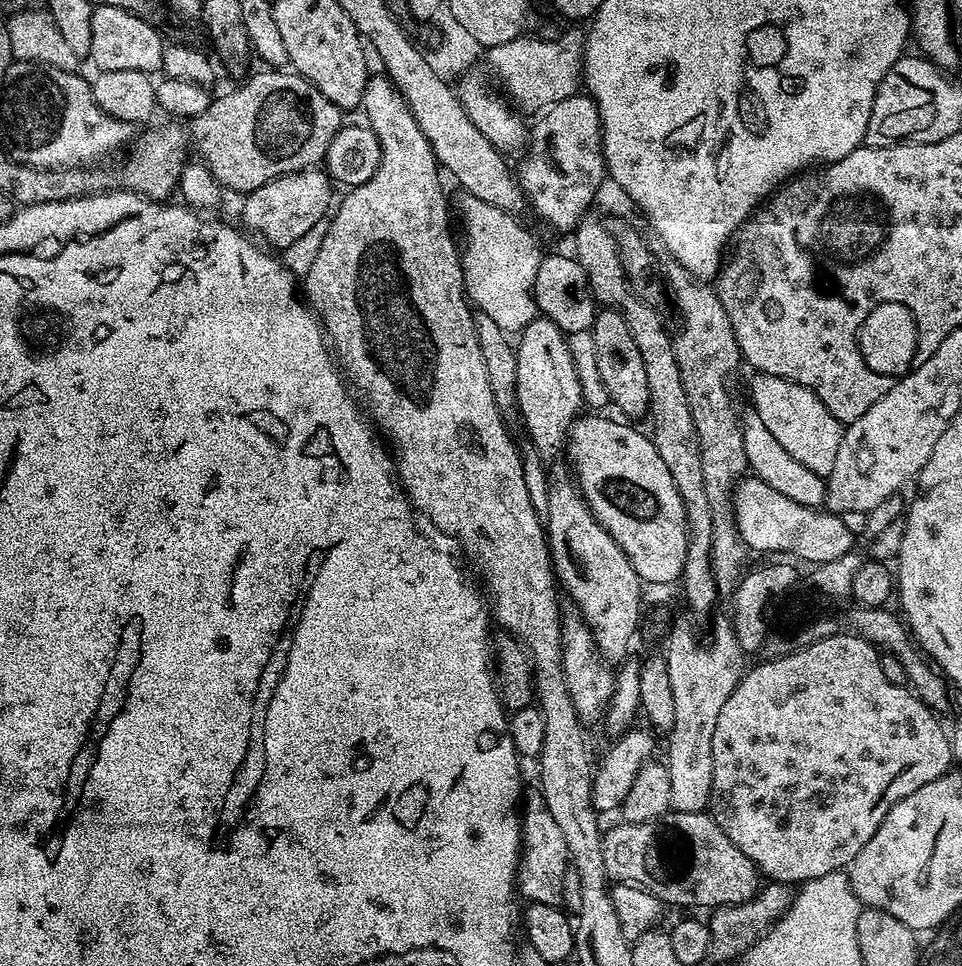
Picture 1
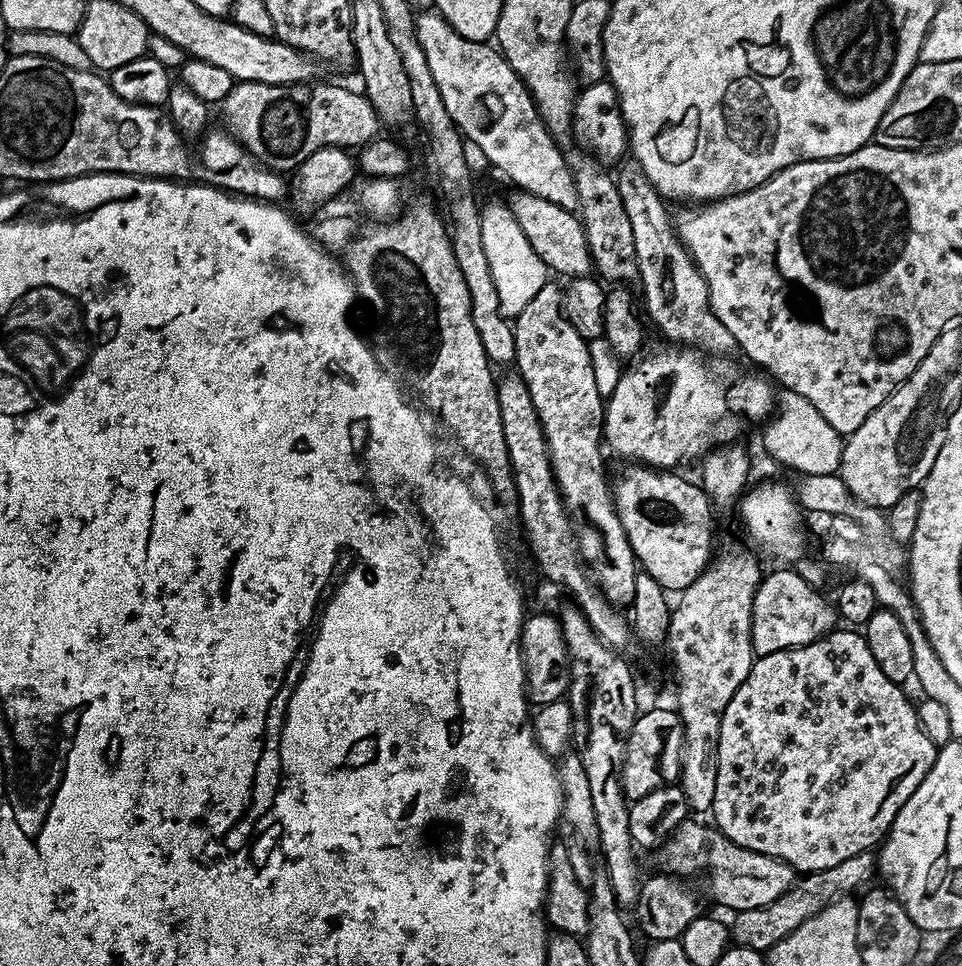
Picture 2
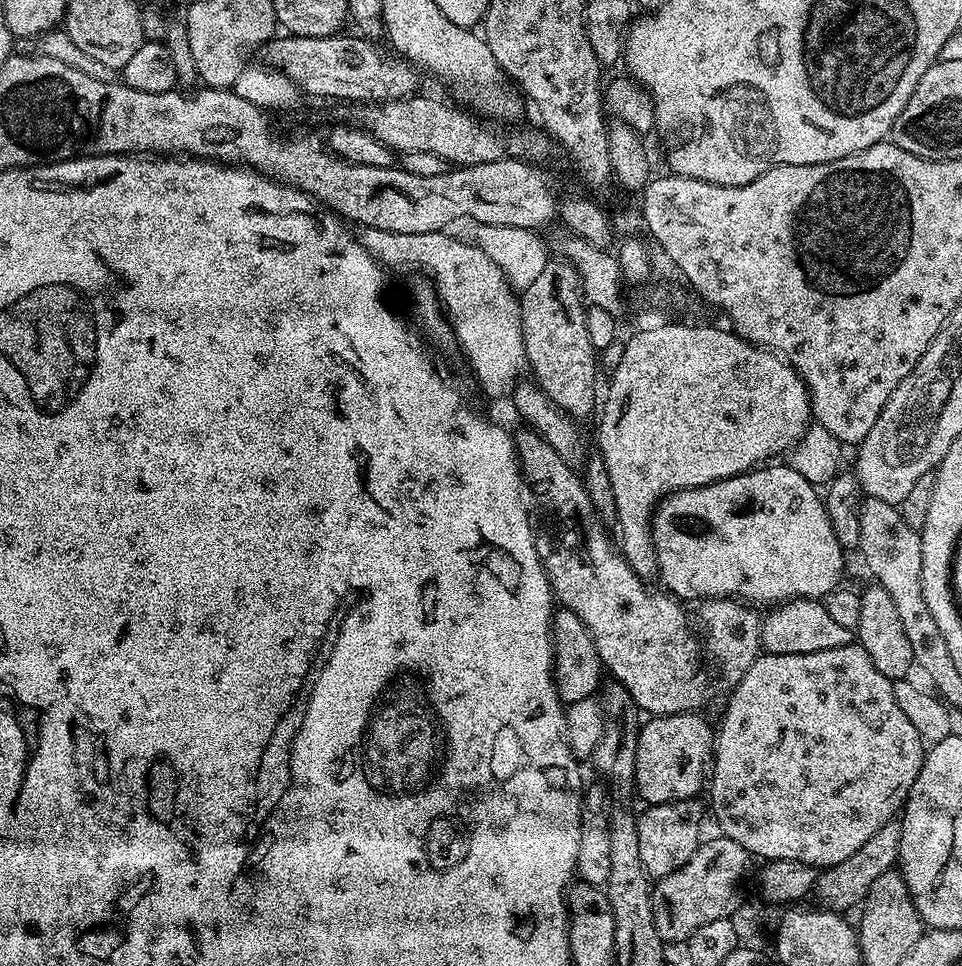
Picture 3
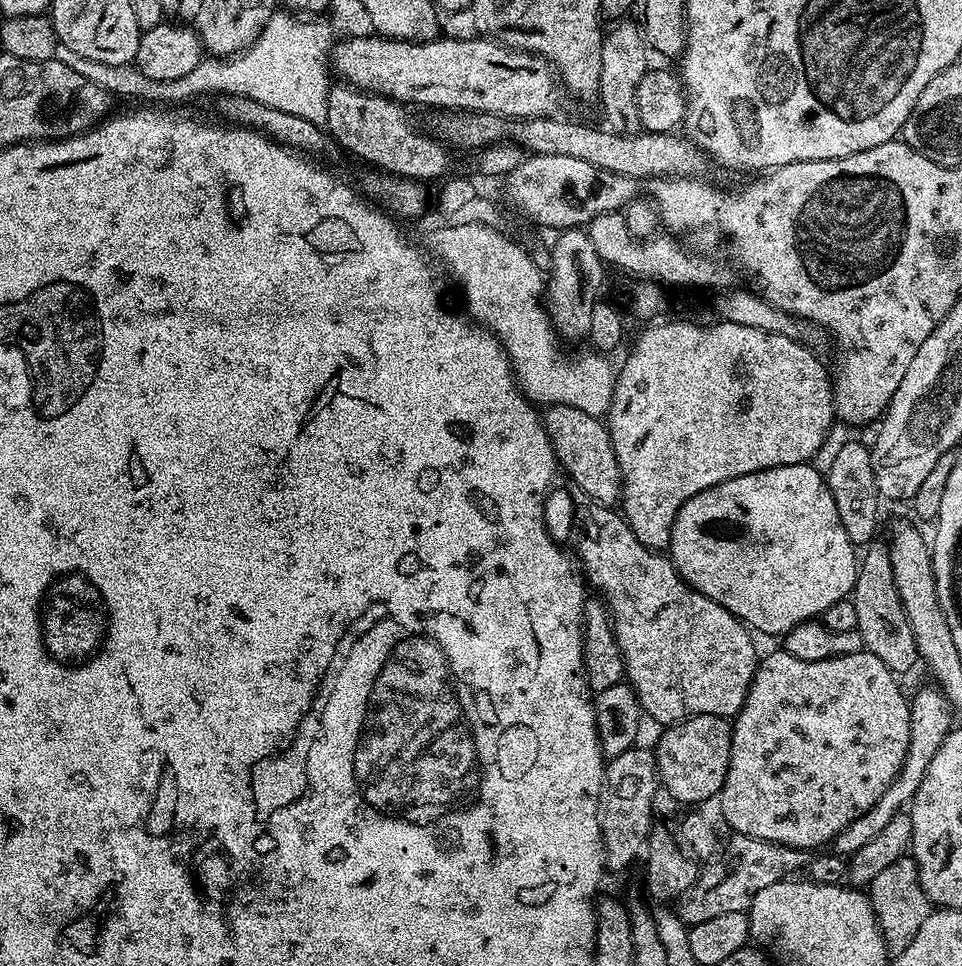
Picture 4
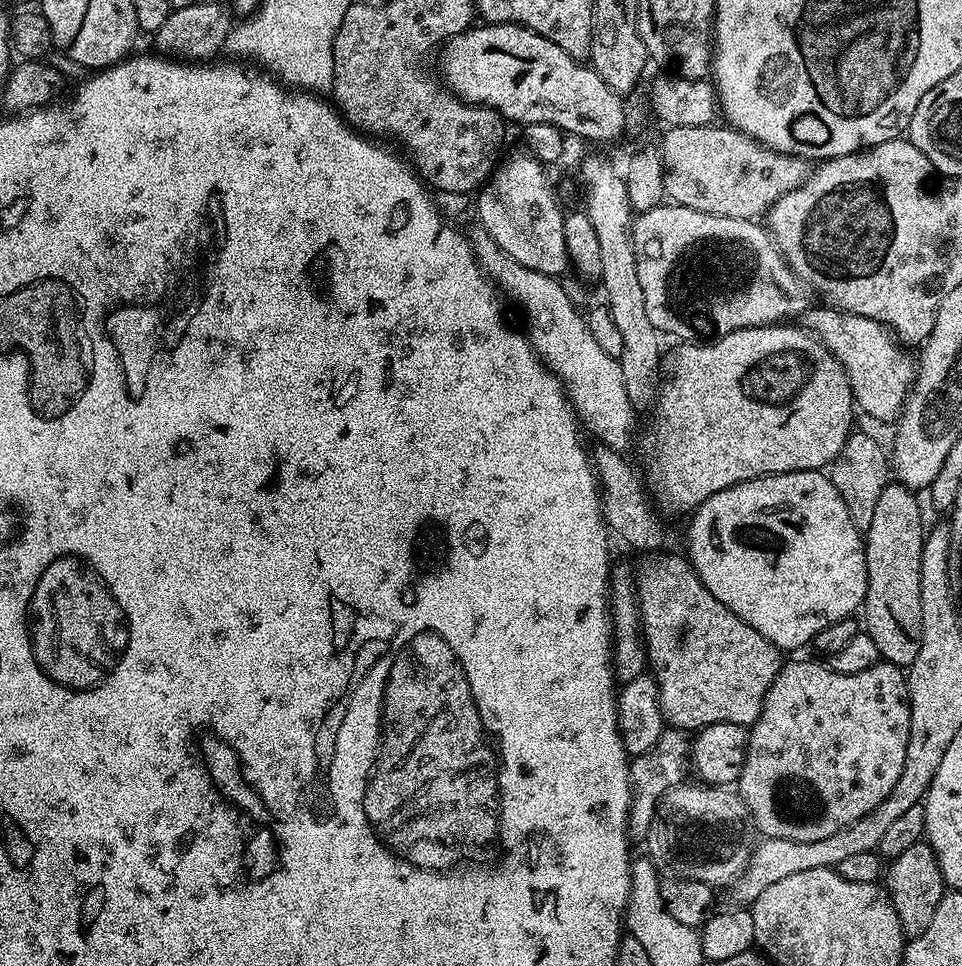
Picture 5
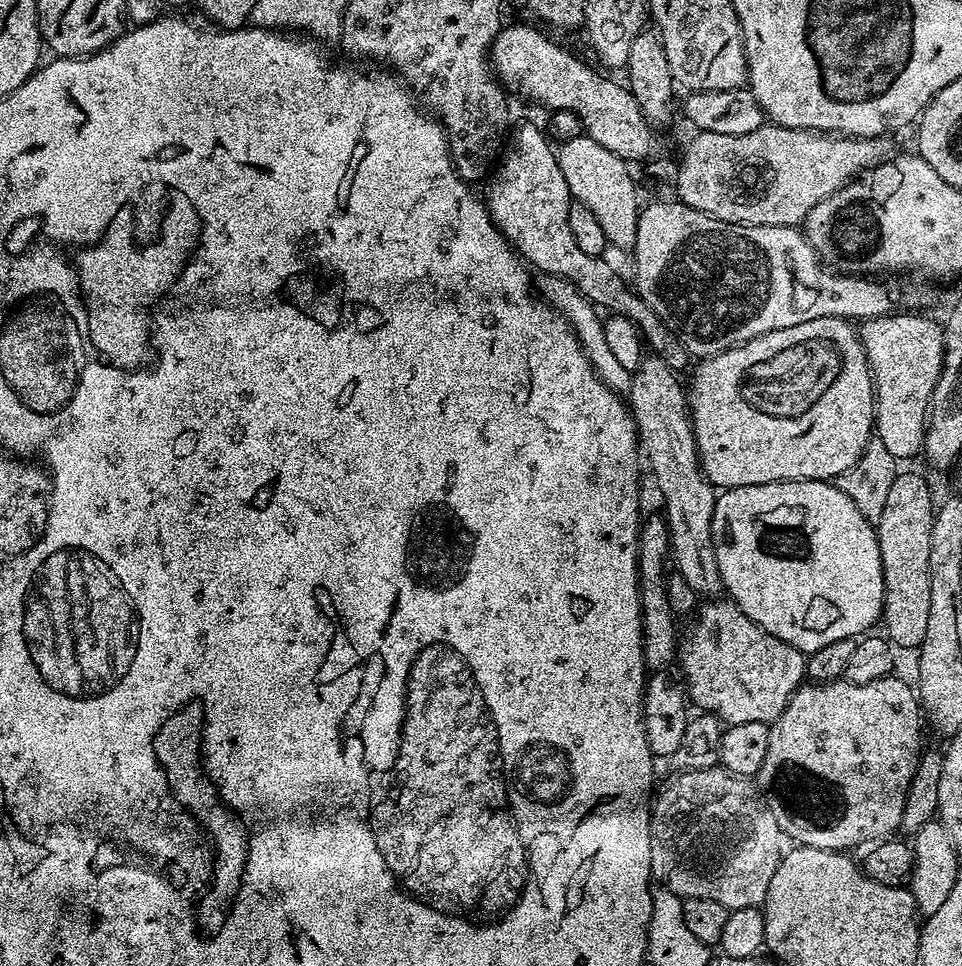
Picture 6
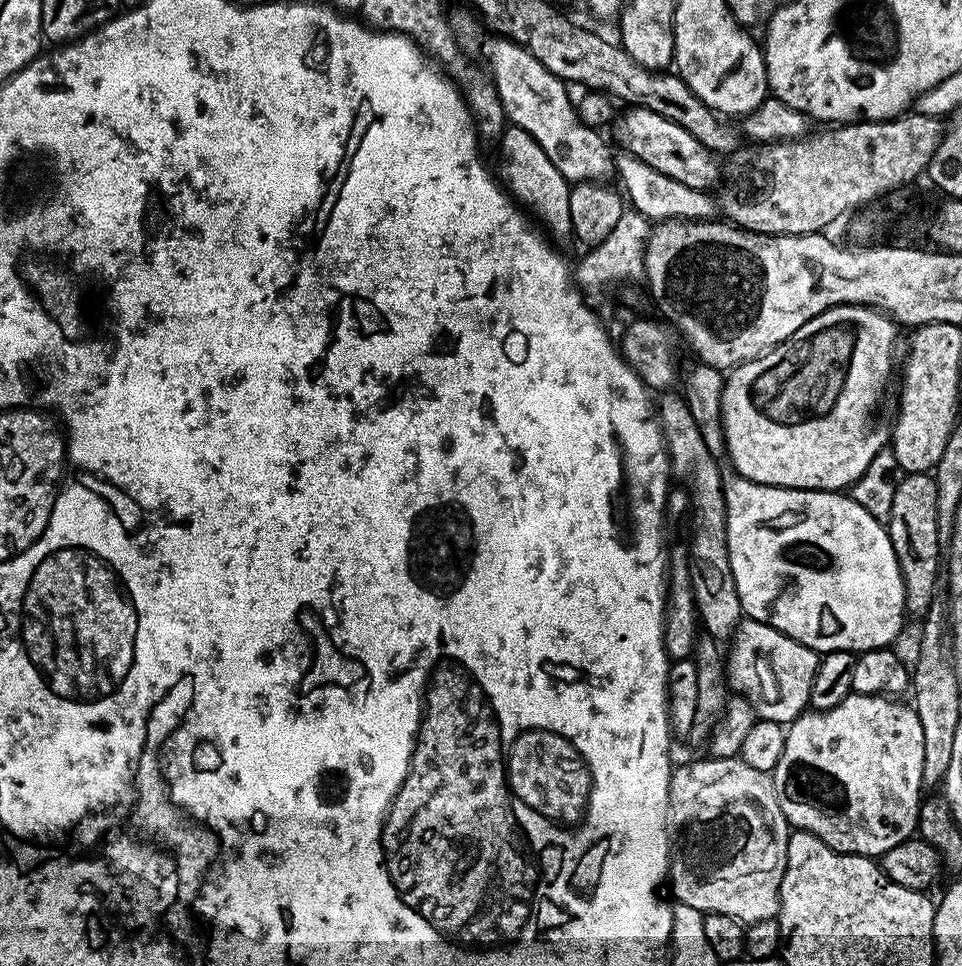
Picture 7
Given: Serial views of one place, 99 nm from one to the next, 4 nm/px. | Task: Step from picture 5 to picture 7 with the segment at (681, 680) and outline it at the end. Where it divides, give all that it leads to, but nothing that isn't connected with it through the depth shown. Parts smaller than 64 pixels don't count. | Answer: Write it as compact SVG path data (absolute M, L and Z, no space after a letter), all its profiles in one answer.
M747 618L741 619L740 625L736 628L736 635L731 637L731 644L732 653L728 652L726 656L727 683L731 691L747 698L759 719L778 722L785 726L797 720L809 707L821 653L810 646L802 646L802 642L774 630L768 624Z

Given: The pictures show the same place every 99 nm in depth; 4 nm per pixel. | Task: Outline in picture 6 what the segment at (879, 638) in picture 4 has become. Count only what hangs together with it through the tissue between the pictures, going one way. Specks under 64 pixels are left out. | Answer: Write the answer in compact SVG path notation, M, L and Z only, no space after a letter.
M904 470L894 478L886 507L882 509L882 518L874 524L884 575L882 628L884 624L887 639L897 649L919 649L926 638L926 621L930 619L930 530L933 515L934 500L932 504L932 492L927 482L918 473Z

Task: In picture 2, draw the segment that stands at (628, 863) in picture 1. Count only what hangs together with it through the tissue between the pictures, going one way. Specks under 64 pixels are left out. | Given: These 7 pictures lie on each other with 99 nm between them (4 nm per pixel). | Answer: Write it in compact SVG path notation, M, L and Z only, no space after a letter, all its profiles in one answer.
M689 818L681 822L680 825L668 836L668 839L655 849L656 864L661 873L675 876L677 878L689 878L688 876L704 876L704 884L708 887L708 892L724 908L729 908L729 913L735 914L746 910L758 910L758 906L770 906L777 898L782 898L790 886L794 886L798 879L796 869L791 868L786 862L778 858L770 858L766 854L758 854L754 850L746 850L730 838L726 838L720 833L719 828L711 823L699 824L696 818Z

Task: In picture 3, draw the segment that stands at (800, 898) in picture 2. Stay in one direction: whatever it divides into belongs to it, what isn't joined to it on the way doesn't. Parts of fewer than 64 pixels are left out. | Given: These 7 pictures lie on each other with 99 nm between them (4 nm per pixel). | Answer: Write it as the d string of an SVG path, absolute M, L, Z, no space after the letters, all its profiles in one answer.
M895 819L887 820L855 854L850 854L846 862L838 862L838 866L823 869L816 878L815 899L823 907L833 912L847 913L847 908L855 909L863 905L866 894L870 894L870 885L876 879L897 867L902 846L902 826Z

